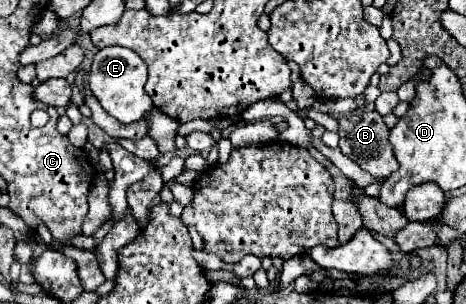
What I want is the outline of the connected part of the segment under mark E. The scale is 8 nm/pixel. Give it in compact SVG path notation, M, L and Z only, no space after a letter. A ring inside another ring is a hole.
M104 47L94 55L92 69L88 73L88 87L108 115L116 117L120 123L134 123L140 121L150 109L154 109L148 93L144 91L146 77L146 63L132 49Z

